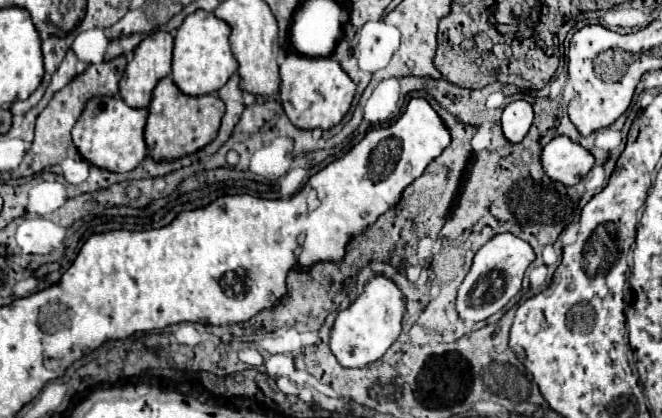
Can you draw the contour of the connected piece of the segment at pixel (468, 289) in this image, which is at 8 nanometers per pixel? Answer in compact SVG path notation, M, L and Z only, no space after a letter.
M502 232L502 234L496 234L494 238L490 238L476 252L472 268L458 288L456 306L458 306L460 318L466 322L480 322L480 320L486 320L488 316L500 312L522 290L524 272L534 262L534 258L536 258L536 254L534 254L532 246L526 240L522 240L510 232Z

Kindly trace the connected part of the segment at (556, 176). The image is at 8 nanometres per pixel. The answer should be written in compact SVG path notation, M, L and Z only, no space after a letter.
M556 136L542 152L542 166L552 180L572 186L592 170L594 156L568 136Z

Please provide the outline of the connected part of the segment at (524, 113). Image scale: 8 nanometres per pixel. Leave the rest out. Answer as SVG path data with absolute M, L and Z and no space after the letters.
M514 100L504 108L502 130L510 142L522 142L534 122L532 104L526 100Z

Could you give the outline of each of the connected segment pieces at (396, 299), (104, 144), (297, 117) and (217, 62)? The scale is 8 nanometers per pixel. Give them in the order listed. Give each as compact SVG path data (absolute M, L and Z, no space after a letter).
M376 274L364 284L360 296L336 316L330 334L330 350L344 368L364 368L386 354L386 350L398 340L402 332L402 318L406 314L406 296L400 286L384 276Z
M94 96L88 100L82 116L78 118L72 130L72 140L86 162L110 172L130 172L148 154L144 142L146 118L146 108L132 108L120 96Z
M290 52L286 60L280 64L280 102L290 122L298 128L328 130L336 126L348 112L354 94L356 94L354 80L330 56L310 58Z
M196 10L188 14L174 36L172 80L188 96L202 96L220 90L238 70L238 62L230 50L230 26L216 18L214 12Z

